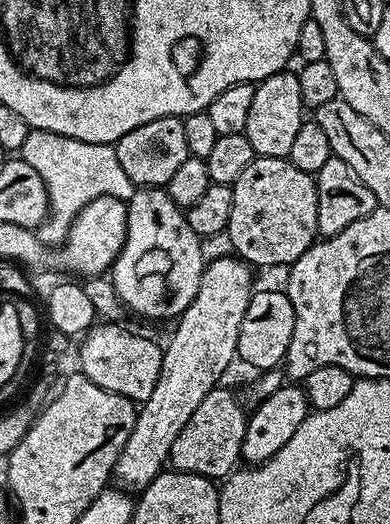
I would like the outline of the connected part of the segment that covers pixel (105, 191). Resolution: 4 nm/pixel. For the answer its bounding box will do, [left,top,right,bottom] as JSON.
[20,130,124,246]

